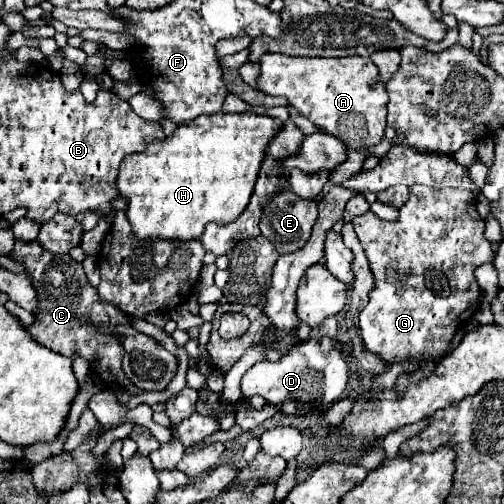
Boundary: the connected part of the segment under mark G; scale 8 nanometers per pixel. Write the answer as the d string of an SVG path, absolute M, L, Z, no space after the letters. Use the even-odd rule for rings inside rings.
M410 186L410 198L400 208L396 222L388 222L372 214L370 210L352 220L360 244L370 262L374 274L374 290L370 294L368 306L360 312L360 336L370 352L378 354L384 362L404 362L404 360L440 360L450 346L450 338L458 328L462 328L480 306L480 284L474 276L476 268L492 262L492 244L484 238L484 220L476 212L476 198L470 190L448 188L432 190L428 186ZM440 270L448 276L450 296L442 298L426 288L426 272Z

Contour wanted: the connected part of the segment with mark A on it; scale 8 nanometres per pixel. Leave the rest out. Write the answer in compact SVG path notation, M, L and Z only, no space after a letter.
M264 54L260 58L258 90L270 96L286 96L312 124L340 138L348 150L376 146L384 138L388 92L370 58L300 58L288 54Z

